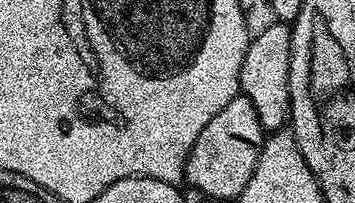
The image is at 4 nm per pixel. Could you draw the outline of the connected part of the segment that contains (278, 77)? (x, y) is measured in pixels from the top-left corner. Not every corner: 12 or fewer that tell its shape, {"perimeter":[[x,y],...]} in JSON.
{"perimeter":[[291,24],[251,34],[240,93],[266,131],[290,121]]}

